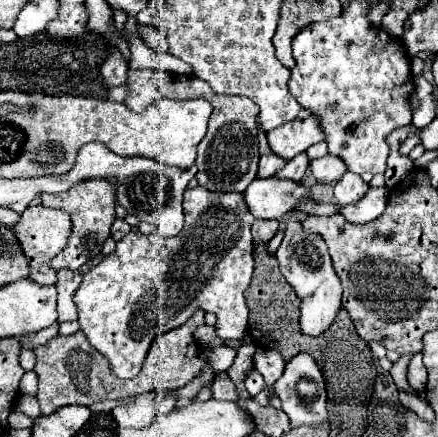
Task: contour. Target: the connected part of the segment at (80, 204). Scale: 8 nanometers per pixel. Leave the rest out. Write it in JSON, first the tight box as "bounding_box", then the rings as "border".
{"bounding_box":[41,178,115,270],"border":[[[91,178],[73,184],[67,192],[61,194],[41,194],[43,206],[49,208],[61,208],[71,216],[73,228],[71,228],[71,238],[69,244],[61,254],[57,254],[49,266],[53,270],[77,270],[81,264],[85,264],[89,258],[101,252],[103,242],[109,238],[109,228],[115,220],[115,186],[109,184],[105,178]]]}

